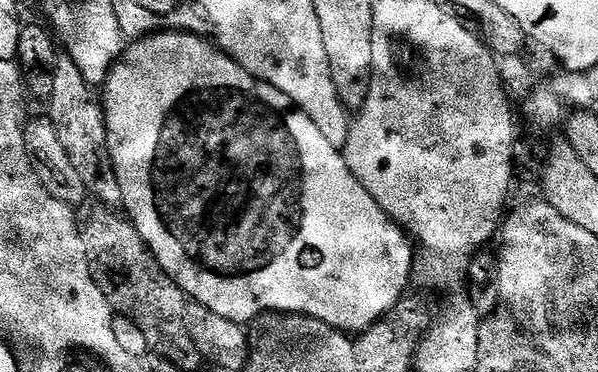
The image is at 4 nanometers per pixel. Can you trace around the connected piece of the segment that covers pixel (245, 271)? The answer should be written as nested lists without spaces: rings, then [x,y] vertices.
[[[154,31],[127,44],[118,60],[110,66],[104,86],[106,134],[112,163],[120,179],[122,205],[162,270],[191,302],[239,323],[249,323],[262,313],[303,313],[328,323],[333,329],[354,335],[379,321],[397,301],[402,300],[407,292],[406,283],[411,282],[415,252],[411,238],[357,181],[339,146],[328,143],[320,127],[316,127],[309,115],[290,101],[284,91],[252,76],[247,69],[240,67],[240,63],[223,53],[213,40],[185,31],[169,32]]]

